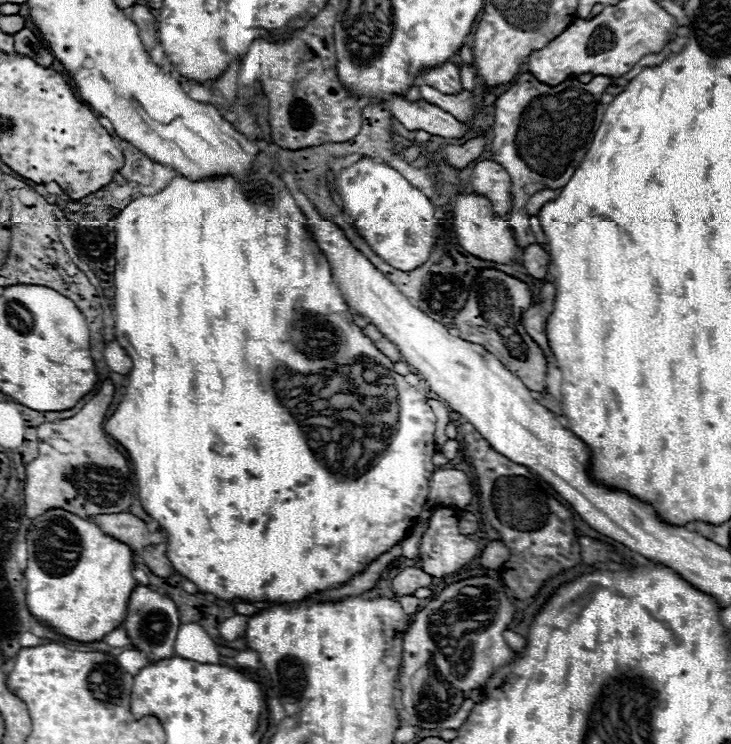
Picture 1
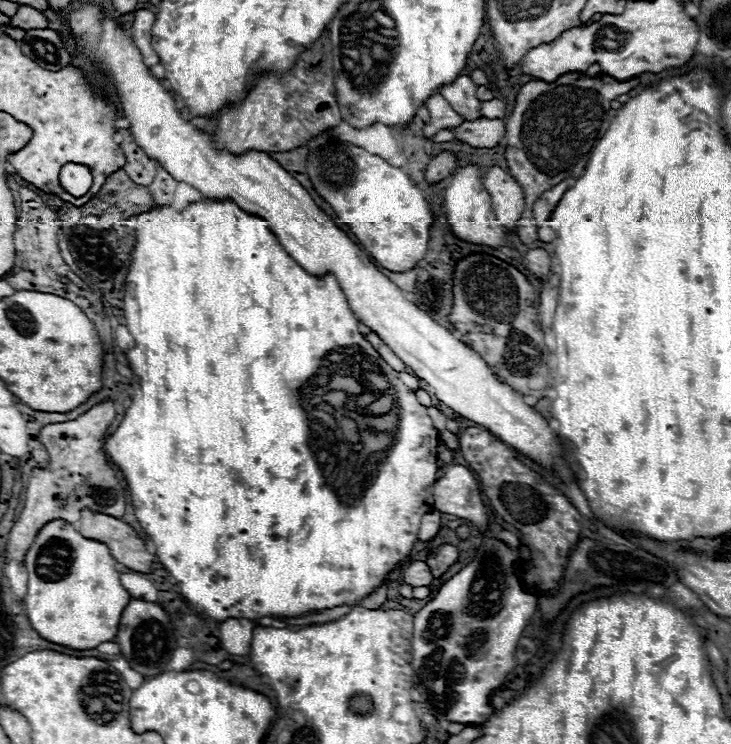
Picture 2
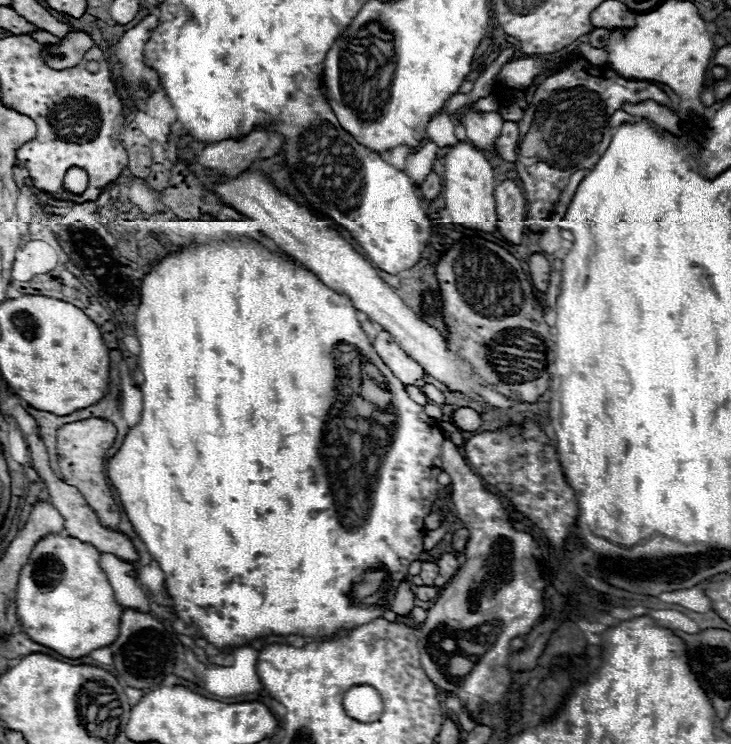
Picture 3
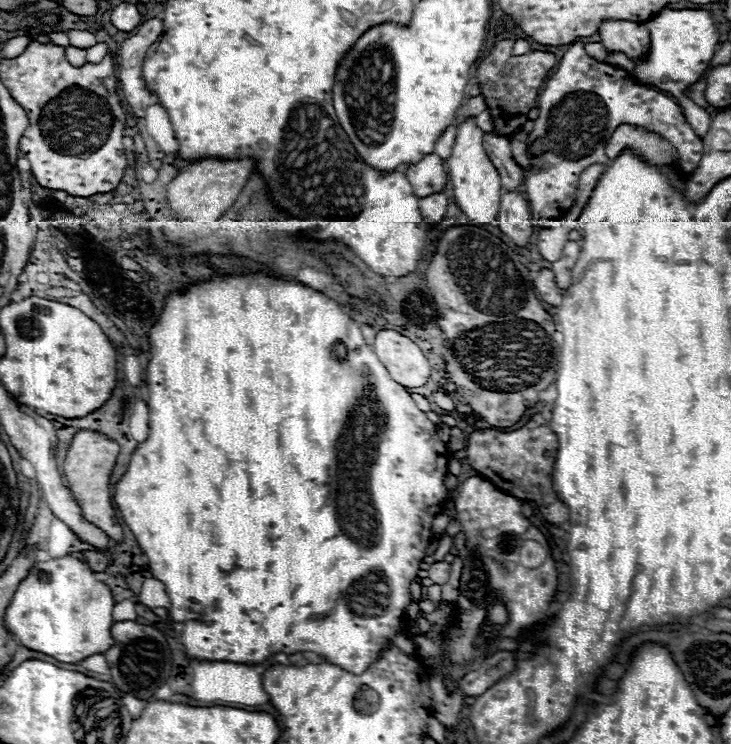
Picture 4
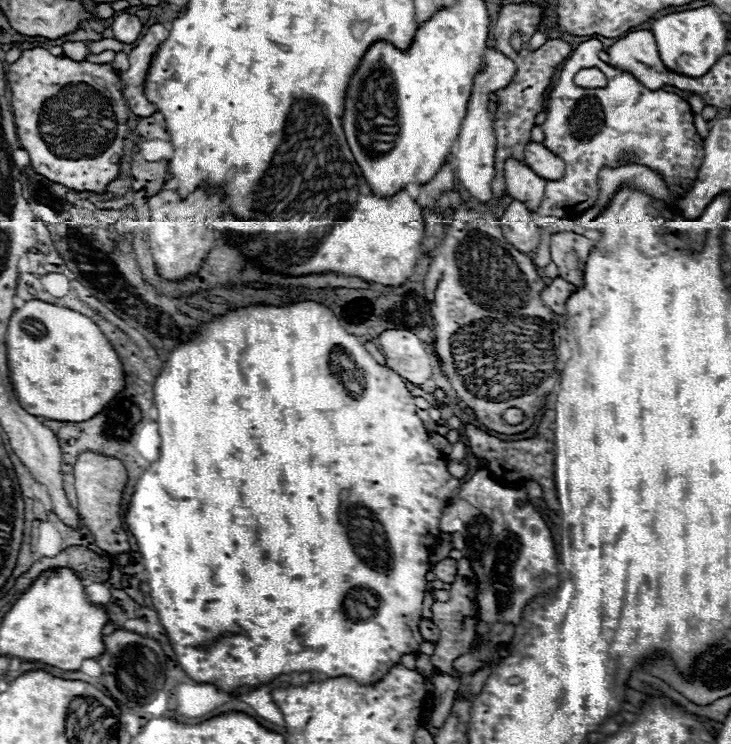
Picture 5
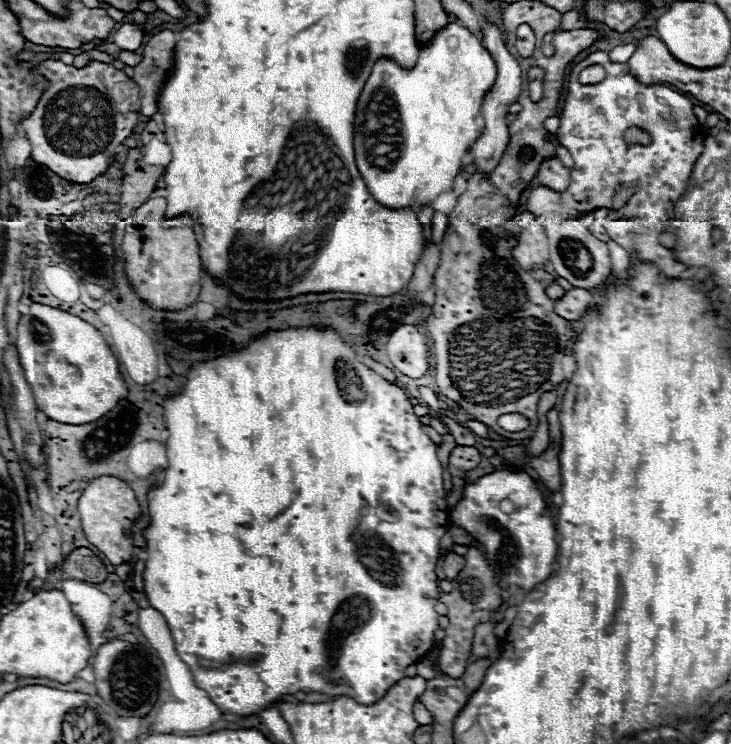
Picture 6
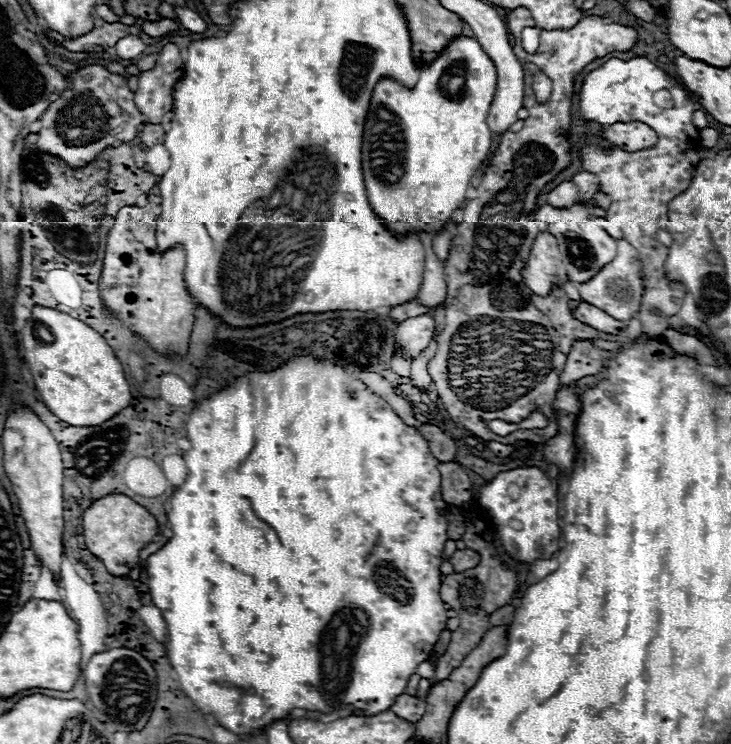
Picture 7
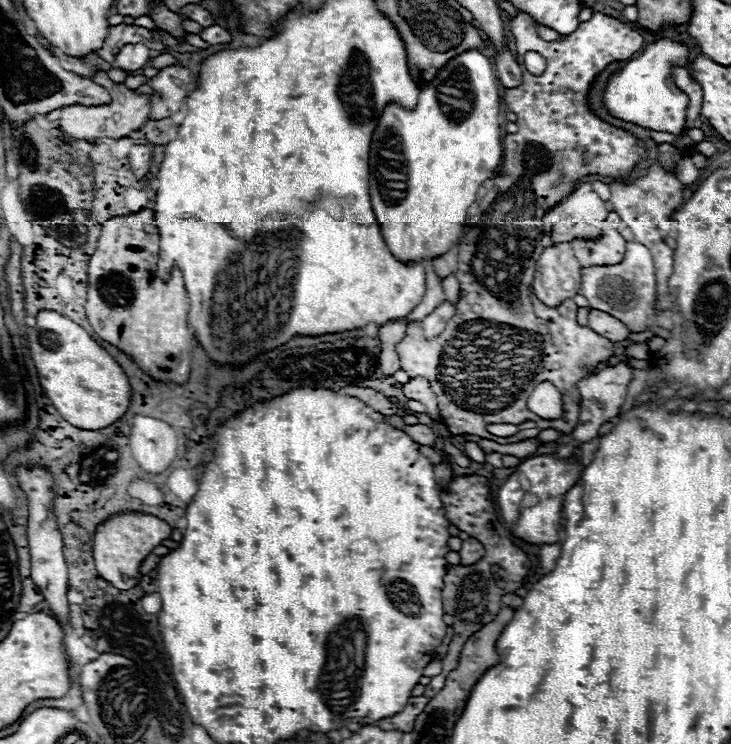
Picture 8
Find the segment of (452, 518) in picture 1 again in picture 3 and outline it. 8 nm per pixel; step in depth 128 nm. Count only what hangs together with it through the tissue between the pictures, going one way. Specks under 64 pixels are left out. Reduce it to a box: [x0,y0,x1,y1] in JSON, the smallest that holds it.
[438,554,460,580]

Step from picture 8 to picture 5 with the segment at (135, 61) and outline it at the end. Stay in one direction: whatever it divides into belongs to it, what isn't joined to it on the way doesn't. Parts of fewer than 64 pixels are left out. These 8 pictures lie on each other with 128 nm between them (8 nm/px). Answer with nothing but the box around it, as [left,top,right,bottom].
[112,14,142,44]

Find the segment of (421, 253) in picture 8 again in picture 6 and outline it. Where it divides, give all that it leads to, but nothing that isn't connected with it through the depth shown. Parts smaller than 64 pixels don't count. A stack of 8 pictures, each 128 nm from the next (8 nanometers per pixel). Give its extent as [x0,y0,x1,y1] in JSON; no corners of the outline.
[354,22,496,214]

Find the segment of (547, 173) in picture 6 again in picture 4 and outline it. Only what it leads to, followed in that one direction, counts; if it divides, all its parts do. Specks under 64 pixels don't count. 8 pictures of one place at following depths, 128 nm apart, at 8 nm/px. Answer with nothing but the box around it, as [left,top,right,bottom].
[510,130,532,168]

